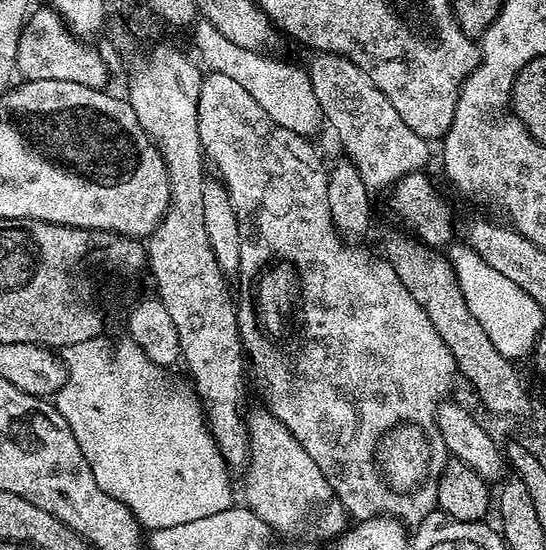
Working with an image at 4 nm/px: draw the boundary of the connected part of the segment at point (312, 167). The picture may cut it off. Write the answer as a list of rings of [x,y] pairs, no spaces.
[[[209,72],[201,81],[201,89],[199,90],[199,142],[202,152],[205,153],[208,167],[210,169],[217,168],[218,173],[216,172],[216,175],[231,198],[231,206],[235,206],[235,218],[239,218],[241,266],[253,266],[253,252],[261,252],[261,254],[265,252],[261,256],[262,262],[265,263],[265,256],[269,256],[267,252],[279,253],[279,246],[297,248],[297,250],[299,248],[311,250],[311,246],[313,246],[313,248],[317,248],[315,250],[317,256],[321,256],[321,266],[325,266],[323,268],[325,270],[325,286],[321,290],[321,298],[313,300],[313,304],[307,306],[307,314],[299,314],[301,345],[297,348],[297,357],[294,358],[293,364],[291,361],[285,360],[284,350],[276,348],[272,344],[274,342],[272,339],[265,338],[261,345],[259,345],[260,343],[256,345],[260,353],[257,364],[263,374],[269,394],[268,401],[266,401],[269,411],[275,418],[279,418],[279,422],[283,422],[283,426],[287,426],[287,430],[291,430],[291,434],[295,434],[295,438],[299,438],[299,446],[303,446],[303,450],[307,450],[307,454],[311,454],[311,458],[315,458],[315,466],[319,466],[319,470],[323,470],[323,478],[327,478],[327,482],[331,482],[331,490],[337,495],[339,502],[345,507],[346,513],[354,521],[371,519],[372,516],[385,516],[393,517],[405,526],[420,525],[421,521],[427,519],[437,508],[437,479],[441,477],[441,471],[444,470],[447,459],[443,434],[439,434],[439,426],[437,425],[437,405],[452,393],[449,391],[453,388],[453,376],[458,375],[457,363],[451,350],[443,342],[443,338],[439,338],[435,326],[431,326],[431,318],[427,318],[423,306],[419,306],[419,302],[415,302],[415,298],[409,293],[407,286],[403,286],[403,282],[399,282],[399,274],[395,274],[395,270],[385,259],[377,254],[372,256],[371,253],[364,252],[361,248],[352,248],[351,245],[344,244],[344,242],[349,242],[346,242],[341,232],[338,231],[332,220],[331,206],[328,205],[327,190],[330,173],[327,171],[327,167],[325,168],[324,162],[321,161],[320,154],[309,145],[312,143],[306,137],[296,136],[291,130],[271,122],[267,110],[263,110],[263,106],[259,106],[259,102],[255,102],[255,98],[251,98],[251,94],[247,94],[247,90],[243,90],[243,86],[239,86],[239,82],[227,78],[227,74]]]

